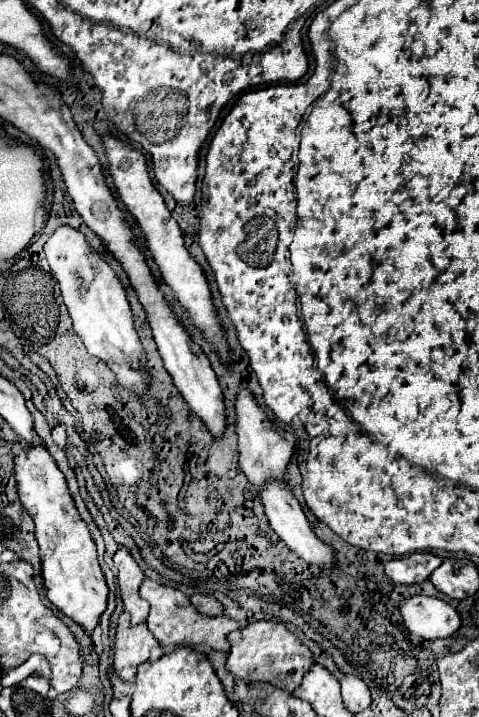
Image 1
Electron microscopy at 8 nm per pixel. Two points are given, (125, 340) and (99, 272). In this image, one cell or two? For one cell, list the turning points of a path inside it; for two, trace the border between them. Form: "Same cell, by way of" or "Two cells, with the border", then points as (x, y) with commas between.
Same cell, by way of (107, 306)

